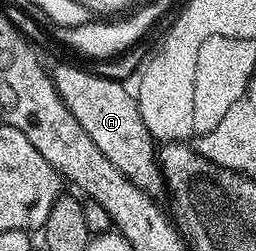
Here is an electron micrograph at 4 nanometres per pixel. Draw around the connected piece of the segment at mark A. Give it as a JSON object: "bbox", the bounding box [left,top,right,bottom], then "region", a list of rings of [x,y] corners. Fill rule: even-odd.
{"bbox":[51,64,165,198],"region":[[[61,64],[51,72],[59,97],[66,102],[81,128],[96,143],[98,150],[116,166],[121,174],[152,198],[164,193],[165,181],[162,167],[158,163],[155,142],[141,118],[138,101],[118,80],[103,79],[69,64]]]}

